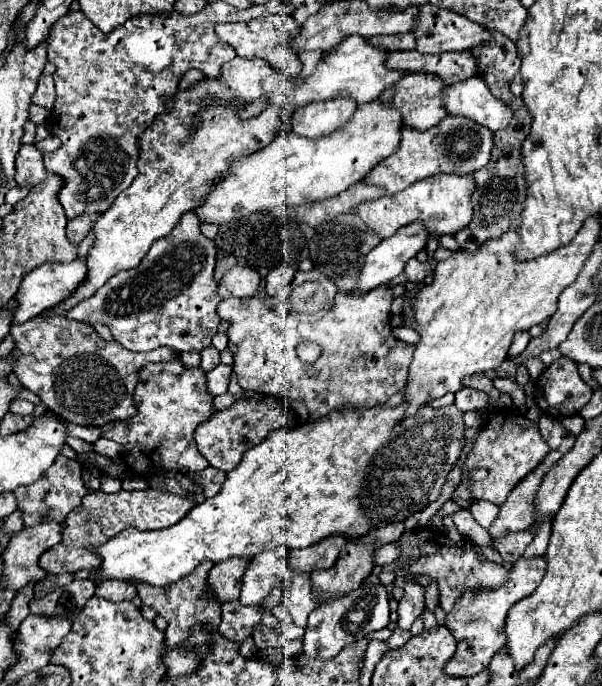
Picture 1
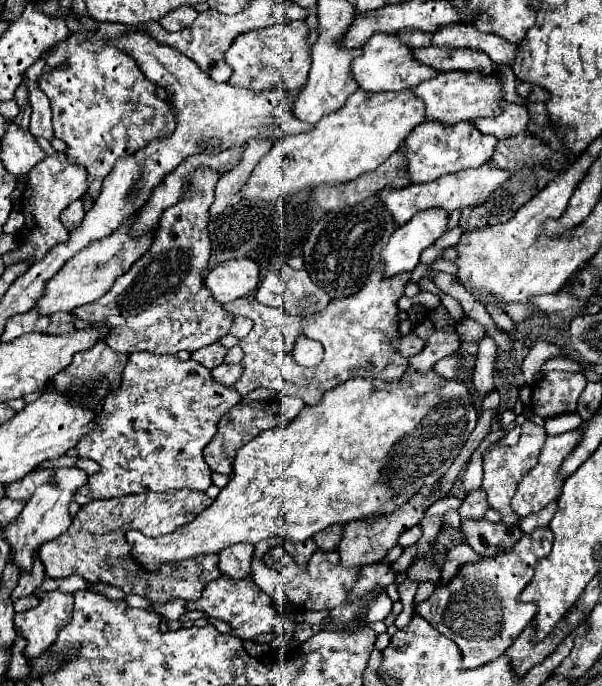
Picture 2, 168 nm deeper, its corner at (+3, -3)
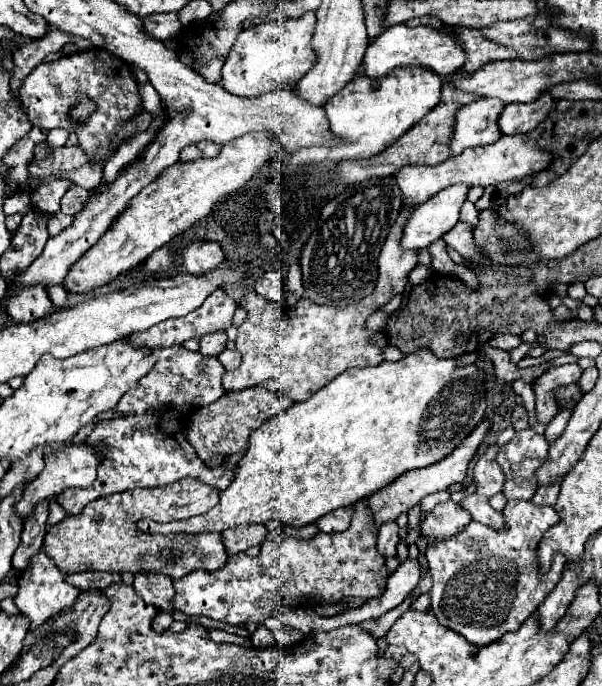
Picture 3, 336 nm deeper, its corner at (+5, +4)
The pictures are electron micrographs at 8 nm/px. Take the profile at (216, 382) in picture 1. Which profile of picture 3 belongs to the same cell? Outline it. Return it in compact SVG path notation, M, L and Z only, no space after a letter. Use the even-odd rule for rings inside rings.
M222 351L220 355L218 355L218 361L224 365L224 369L226 371L234 371L240 363L242 363L242 355L238 353L238 351Z

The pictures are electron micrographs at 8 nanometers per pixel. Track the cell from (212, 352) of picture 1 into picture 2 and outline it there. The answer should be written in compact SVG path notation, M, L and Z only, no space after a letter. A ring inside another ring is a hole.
M216 342L216 344L208 346L208 348L200 348L196 354L192 354L192 358L196 362L200 362L202 366L206 366L208 370L212 370L212 368L216 368L216 366L220 366L224 362L226 354L228 354L228 348L222 346L220 342Z

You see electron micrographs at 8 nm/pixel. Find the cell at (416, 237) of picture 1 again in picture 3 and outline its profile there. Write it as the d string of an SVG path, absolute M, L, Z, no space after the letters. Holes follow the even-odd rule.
M450 185L442 193L430 197L430 201L418 205L410 211L410 217L404 225L400 247L404 251L418 251L440 239L458 223L458 213L466 201L468 187Z

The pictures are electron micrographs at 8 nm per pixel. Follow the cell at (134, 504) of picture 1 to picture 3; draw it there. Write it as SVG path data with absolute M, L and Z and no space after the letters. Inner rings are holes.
M182 479L168 487L148 487L148 489L134 489L116 495L106 495L98 501L86 505L82 515L64 517L60 523L52 525L44 537L44 553L54 559L54 563L62 572L76 573L84 571L106 571L117 573L162 573L170 579L182 579L196 569L215 571L222 568L228 559L226 549L222 545L220 533L204 533L204 535L148 535L136 529L138 519L152 519L158 523L188 519L194 513L206 513L218 503L218 489L204 485L196 479Z

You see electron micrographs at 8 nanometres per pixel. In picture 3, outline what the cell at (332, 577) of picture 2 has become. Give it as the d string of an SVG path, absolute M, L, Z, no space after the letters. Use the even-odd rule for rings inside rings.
M358 501L354 515L350 529L330 535L316 533L308 541L286 537L282 529L270 531L258 557L230 555L228 563L218 571L194 571L174 581L174 607L186 615L204 615L224 623L264 623L274 613L274 603L302 607L302 603L316 601L338 603L342 597L378 597L388 571L384 557L378 557L374 549L378 533L370 529L366 501Z

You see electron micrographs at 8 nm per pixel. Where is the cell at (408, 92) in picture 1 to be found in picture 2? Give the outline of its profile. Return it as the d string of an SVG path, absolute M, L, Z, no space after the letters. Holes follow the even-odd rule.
M442 72L440 76L412 88L426 104L426 118L442 124L456 124L462 120L476 120L502 112L504 90L502 76L484 76L482 72Z

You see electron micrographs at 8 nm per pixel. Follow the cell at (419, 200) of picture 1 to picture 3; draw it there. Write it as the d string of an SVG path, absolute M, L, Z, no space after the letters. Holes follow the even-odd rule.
M502 135L502 139L498 139L494 145L484 145L478 149L466 149L466 153L462 153L462 157L454 157L454 161L444 161L436 167L422 167L422 169L414 169L410 167L402 167L394 177L396 183L402 191L402 201L408 209L428 201L432 195L436 195L438 191L462 183L462 185L470 185L470 187L490 187L502 181L516 181L516 179L524 179L532 173L538 173L542 169L546 169L550 163L550 155L536 149L536 145L530 145L530 141L526 141L526 137L514 135Z

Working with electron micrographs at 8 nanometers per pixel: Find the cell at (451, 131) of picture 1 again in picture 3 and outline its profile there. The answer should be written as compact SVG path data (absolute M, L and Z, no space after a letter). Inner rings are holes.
M476 99L468 105L462 105L452 125L452 137L448 143L450 157L460 155L468 147L496 143L502 137L496 123L502 107L502 101L494 99Z

